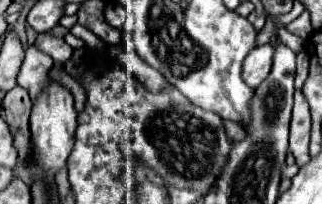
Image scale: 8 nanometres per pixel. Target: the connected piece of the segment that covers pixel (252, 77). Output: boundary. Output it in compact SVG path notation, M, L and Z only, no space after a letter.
M270 44L256 46L256 48L246 56L242 78L246 80L246 84L250 84L250 88L256 88L256 86L270 74L272 56L274 56L274 46L270 46Z

